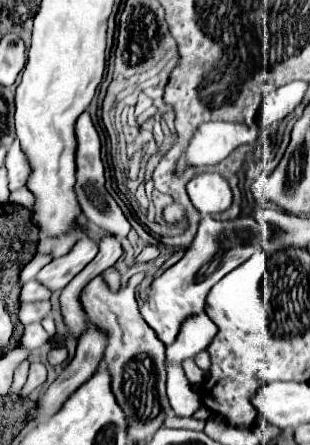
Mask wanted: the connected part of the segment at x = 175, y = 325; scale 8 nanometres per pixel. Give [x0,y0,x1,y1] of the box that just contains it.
[140,216,260,346]

